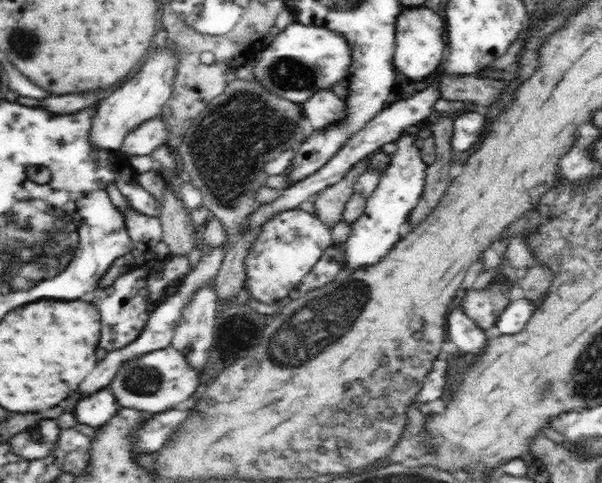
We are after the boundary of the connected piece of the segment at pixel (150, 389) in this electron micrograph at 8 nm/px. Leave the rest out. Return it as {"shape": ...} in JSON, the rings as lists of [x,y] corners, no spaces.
{"shape":[[[170,345],[121,364],[109,385],[119,406],[155,415],[189,400],[199,386],[199,373],[191,367],[185,355]]]}

